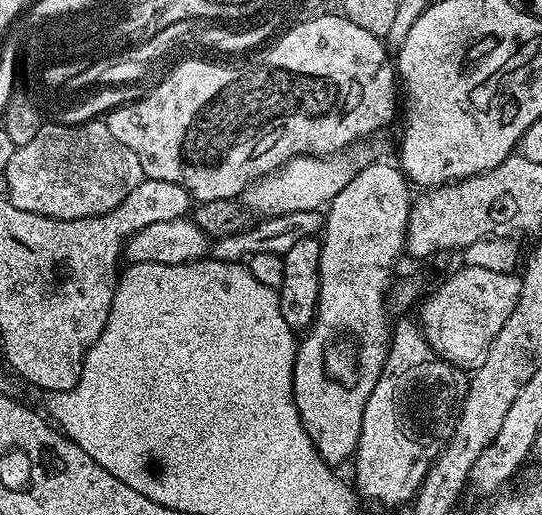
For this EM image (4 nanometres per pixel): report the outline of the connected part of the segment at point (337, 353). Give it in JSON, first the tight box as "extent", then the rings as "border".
{"extent":[292,163,410,467],"border":[[[373,163],[358,171],[327,206],[320,242],[320,294],[316,317],[296,347],[292,376],[294,399],[318,455],[329,467],[336,467],[355,454],[366,399],[370,399],[370,391],[374,391],[374,383],[378,383],[388,357],[390,320],[384,296],[392,281],[392,268],[404,253],[410,182],[395,164],[380,164]]]}

